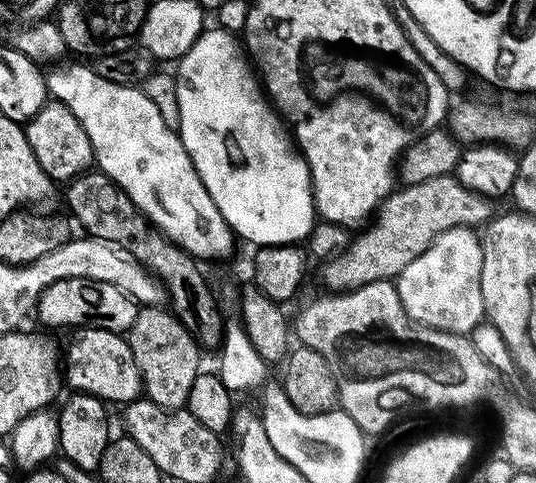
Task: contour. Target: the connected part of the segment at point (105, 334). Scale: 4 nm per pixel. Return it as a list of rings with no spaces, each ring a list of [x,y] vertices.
[[[83,328],[76,334],[79,335],[67,346],[67,354],[65,350],[65,382],[66,385],[68,382],[72,386],[70,388],[72,391],[97,396],[104,404],[112,404],[111,402],[126,404],[135,401],[144,393],[142,374],[133,358],[133,352],[130,351],[130,344],[123,334],[114,334],[111,330],[94,328]]]

